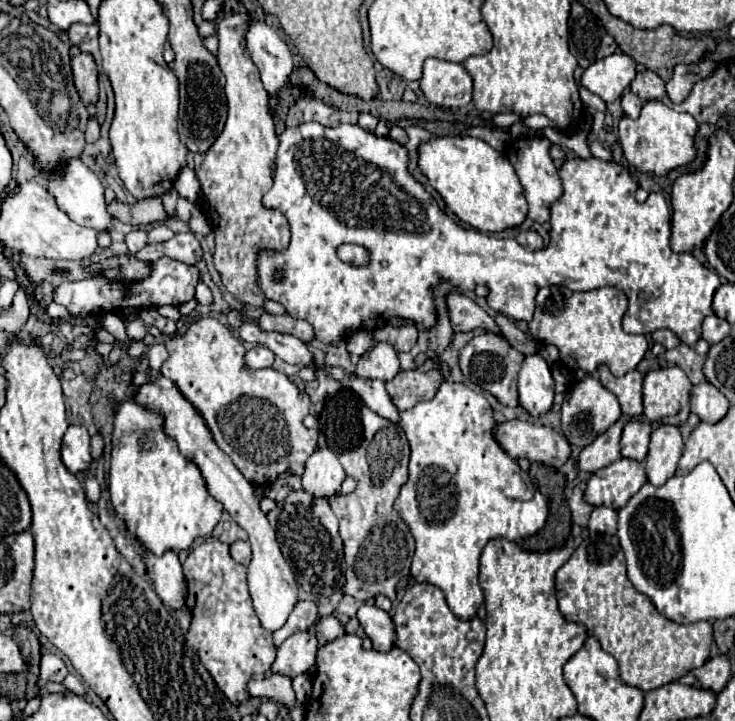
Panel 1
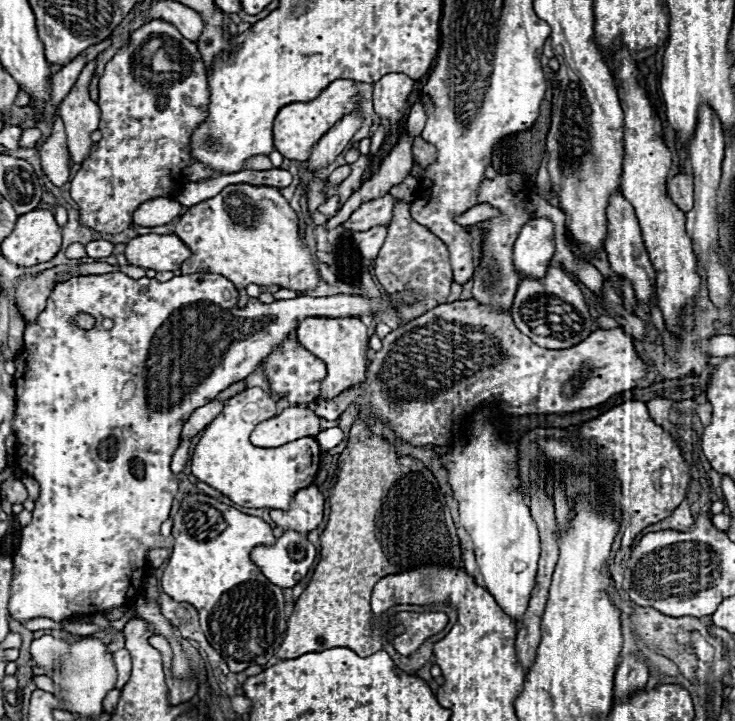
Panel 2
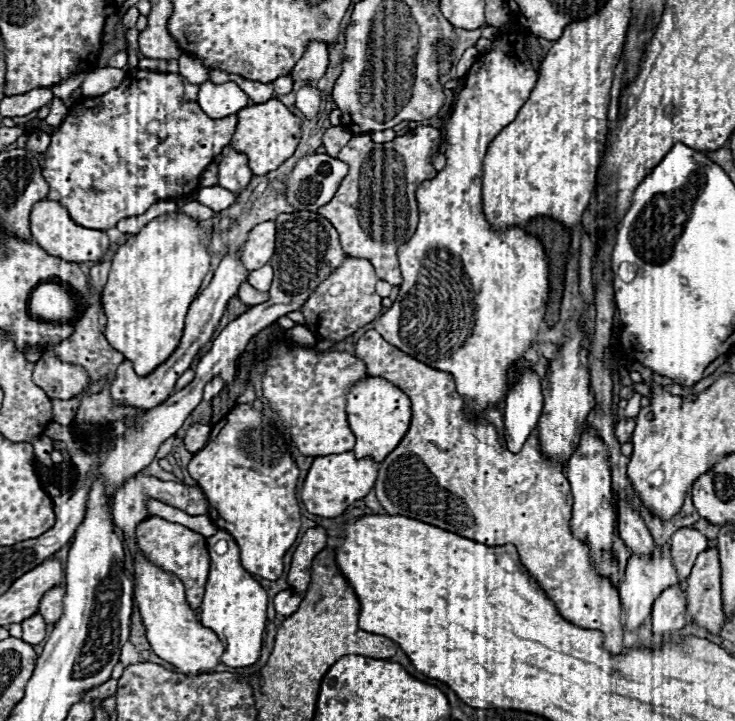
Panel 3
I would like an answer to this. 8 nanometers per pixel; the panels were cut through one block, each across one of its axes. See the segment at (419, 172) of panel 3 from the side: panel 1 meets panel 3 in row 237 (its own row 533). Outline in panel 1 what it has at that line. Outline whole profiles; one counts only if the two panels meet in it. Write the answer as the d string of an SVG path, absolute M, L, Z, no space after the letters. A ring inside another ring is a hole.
M362 406L362 432L362 442L338 456L346 474L356 480L356 490L348 496L332 498L330 502L338 516L340 536L344 542L346 584L342 590L360 602L372 600L378 594L386 594L394 602L396 584L410 574L414 552L414 536L400 512L394 508L400 488L408 482L410 448L398 424L384 420L366 406Z

